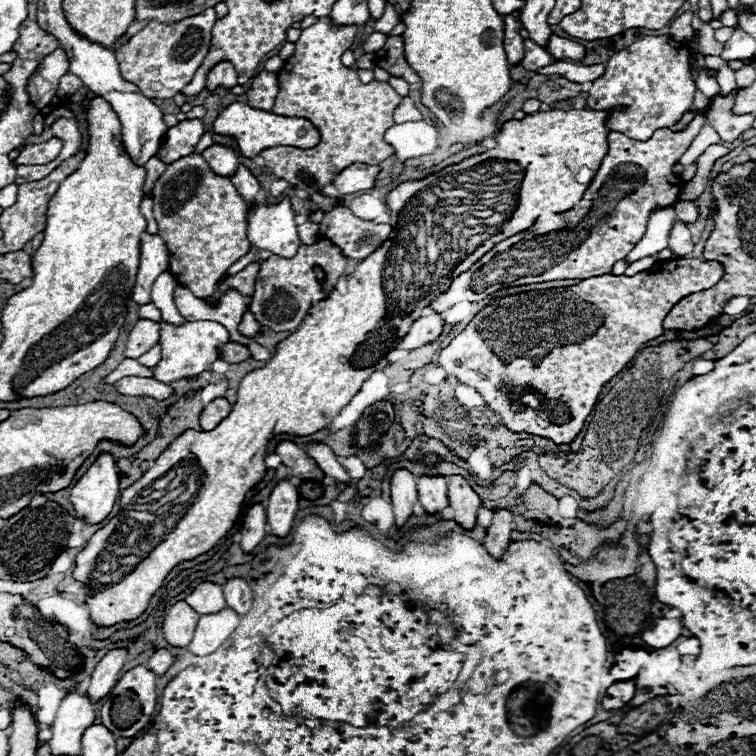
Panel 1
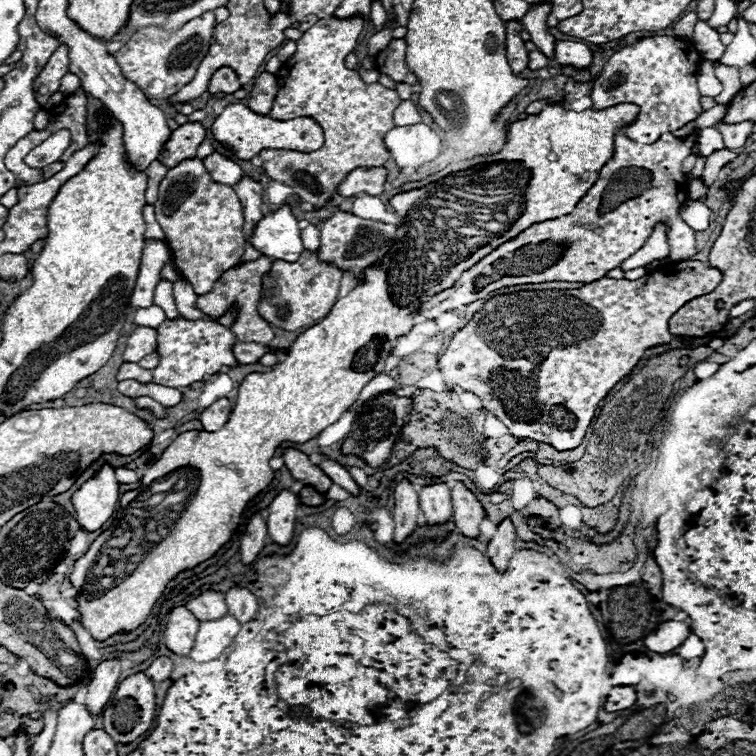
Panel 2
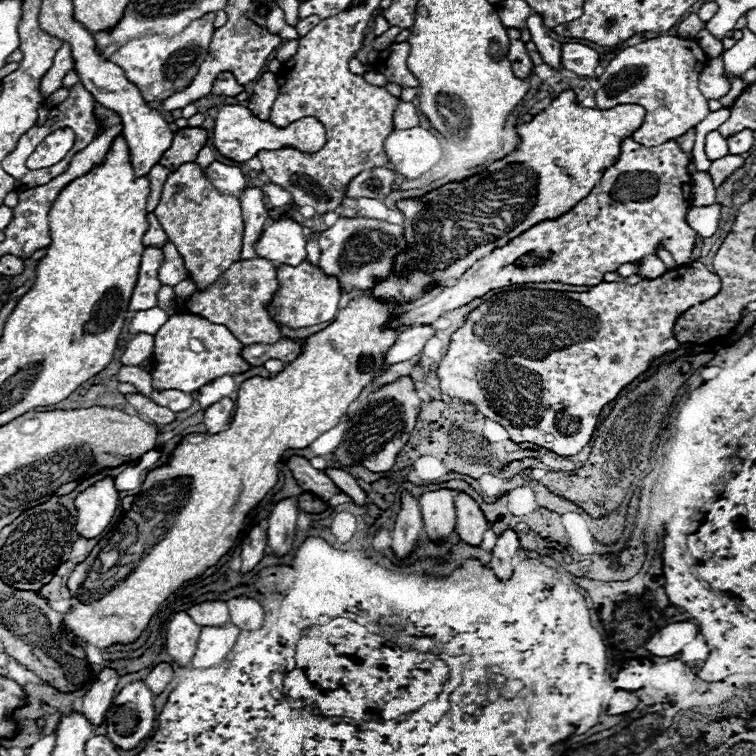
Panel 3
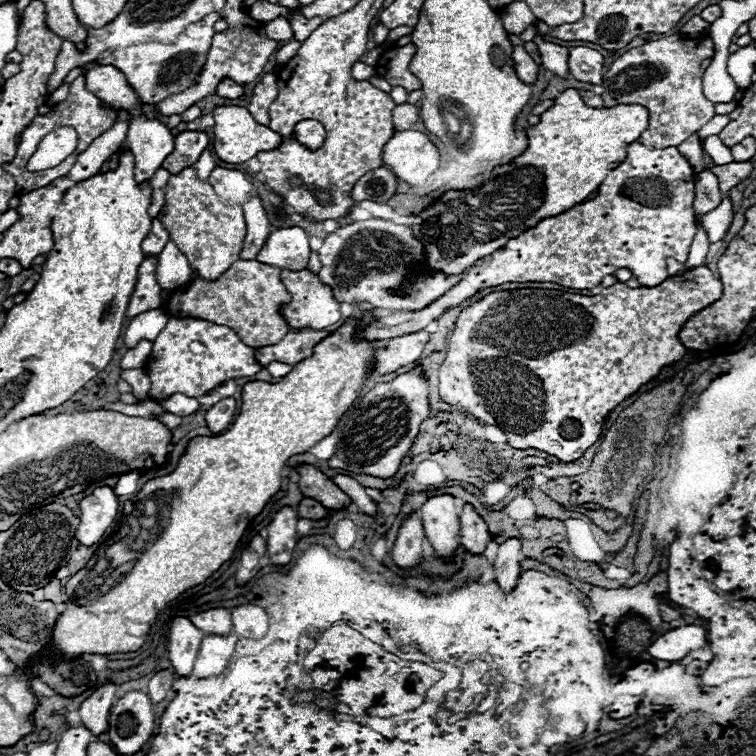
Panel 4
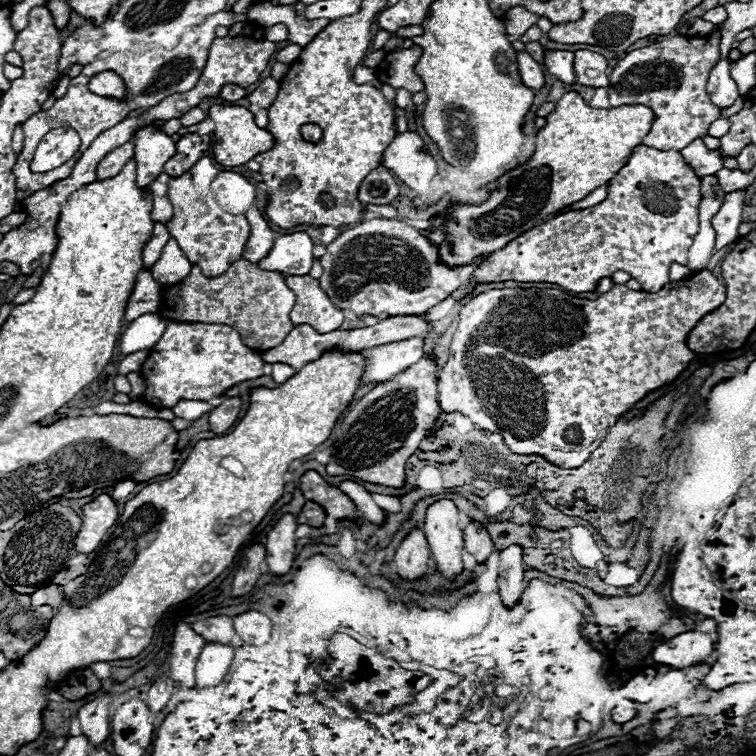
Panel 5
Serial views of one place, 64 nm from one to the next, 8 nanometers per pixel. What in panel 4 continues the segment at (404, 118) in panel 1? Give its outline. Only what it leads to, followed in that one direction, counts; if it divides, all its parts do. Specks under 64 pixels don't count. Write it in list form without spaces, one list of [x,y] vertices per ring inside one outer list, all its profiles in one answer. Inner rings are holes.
[[[398,104],[394,108],[396,130],[410,130],[418,122],[418,108],[414,104]]]

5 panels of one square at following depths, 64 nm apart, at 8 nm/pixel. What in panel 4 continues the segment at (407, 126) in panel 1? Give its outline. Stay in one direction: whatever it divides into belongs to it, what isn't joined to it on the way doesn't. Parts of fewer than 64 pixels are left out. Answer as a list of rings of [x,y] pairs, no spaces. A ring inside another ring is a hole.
[[[420,130],[394,132],[382,152],[384,164],[408,184],[422,186],[438,168],[440,152],[434,142]]]

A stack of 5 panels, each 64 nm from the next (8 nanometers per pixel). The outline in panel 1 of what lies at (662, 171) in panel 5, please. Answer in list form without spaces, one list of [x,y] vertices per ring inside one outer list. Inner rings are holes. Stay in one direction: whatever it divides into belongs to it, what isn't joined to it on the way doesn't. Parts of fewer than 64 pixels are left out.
[[[698,110],[684,130],[672,132],[670,128],[658,128],[648,140],[632,140],[610,130],[608,156],[604,156],[588,192],[584,192],[576,208],[540,218],[532,228],[496,244],[468,272],[456,276],[448,292],[436,296],[430,308],[444,312],[460,300],[480,302],[492,292],[510,286],[608,274],[614,262],[626,258],[644,236],[650,212],[658,206],[676,204],[684,182],[672,172],[672,164],[680,160],[704,124],[704,110]],[[676,220],[672,230],[670,230],[670,248],[674,252],[674,256],[684,256],[684,254],[690,254],[694,244],[692,244],[692,236],[690,236],[690,230],[680,222]]]

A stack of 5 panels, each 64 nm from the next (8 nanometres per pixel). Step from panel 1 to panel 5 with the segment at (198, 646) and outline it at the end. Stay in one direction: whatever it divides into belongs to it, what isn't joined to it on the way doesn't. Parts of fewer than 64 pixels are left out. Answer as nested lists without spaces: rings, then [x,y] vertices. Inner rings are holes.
[[[206,642],[204,652],[200,652],[196,662],[196,684],[198,688],[216,686],[228,674],[230,662],[234,656],[232,644]]]

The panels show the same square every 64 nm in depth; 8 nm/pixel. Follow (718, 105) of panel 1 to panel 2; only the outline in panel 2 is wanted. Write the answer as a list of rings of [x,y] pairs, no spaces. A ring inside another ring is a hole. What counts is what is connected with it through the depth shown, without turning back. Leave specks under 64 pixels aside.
[[[722,118],[720,122],[716,122],[716,124],[714,124],[714,128],[722,134],[726,148],[730,148],[730,150],[744,146],[744,142],[746,142],[748,134],[752,132],[752,126],[754,126],[754,124],[752,124],[752,122],[748,122],[748,120],[746,120],[744,124],[726,124],[726,122],[724,122],[724,118]]]

